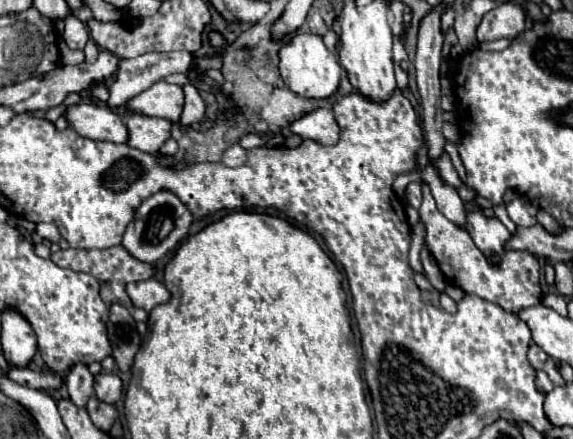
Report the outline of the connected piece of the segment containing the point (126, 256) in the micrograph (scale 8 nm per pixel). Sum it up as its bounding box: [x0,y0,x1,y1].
[51,246,157,308]

